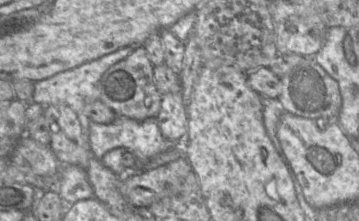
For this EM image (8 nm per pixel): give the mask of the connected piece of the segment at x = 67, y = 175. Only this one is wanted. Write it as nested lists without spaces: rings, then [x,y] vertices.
[[[62,165],[57,192],[66,205],[94,198],[86,172],[76,165]]]

